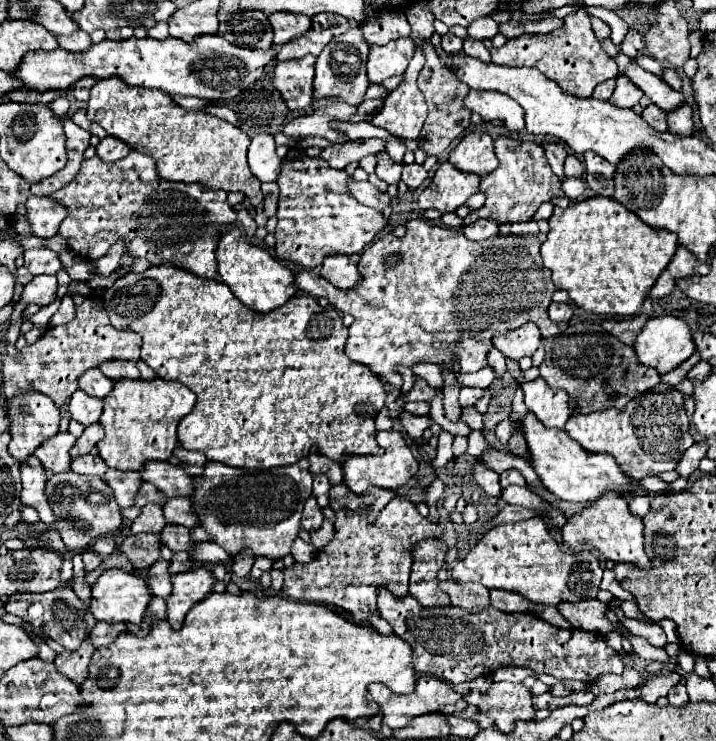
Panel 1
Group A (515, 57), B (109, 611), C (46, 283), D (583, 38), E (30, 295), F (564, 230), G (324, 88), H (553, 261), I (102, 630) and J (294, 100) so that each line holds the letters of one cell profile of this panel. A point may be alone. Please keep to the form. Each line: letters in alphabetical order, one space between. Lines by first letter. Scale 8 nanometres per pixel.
A D
B
C E
F H
G
I
J

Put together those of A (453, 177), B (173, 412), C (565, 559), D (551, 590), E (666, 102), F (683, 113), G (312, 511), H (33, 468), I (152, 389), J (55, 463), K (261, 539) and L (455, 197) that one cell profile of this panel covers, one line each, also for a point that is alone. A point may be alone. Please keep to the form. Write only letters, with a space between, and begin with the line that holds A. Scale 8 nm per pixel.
A L
B I
C D
E
F
G
H
J
K

